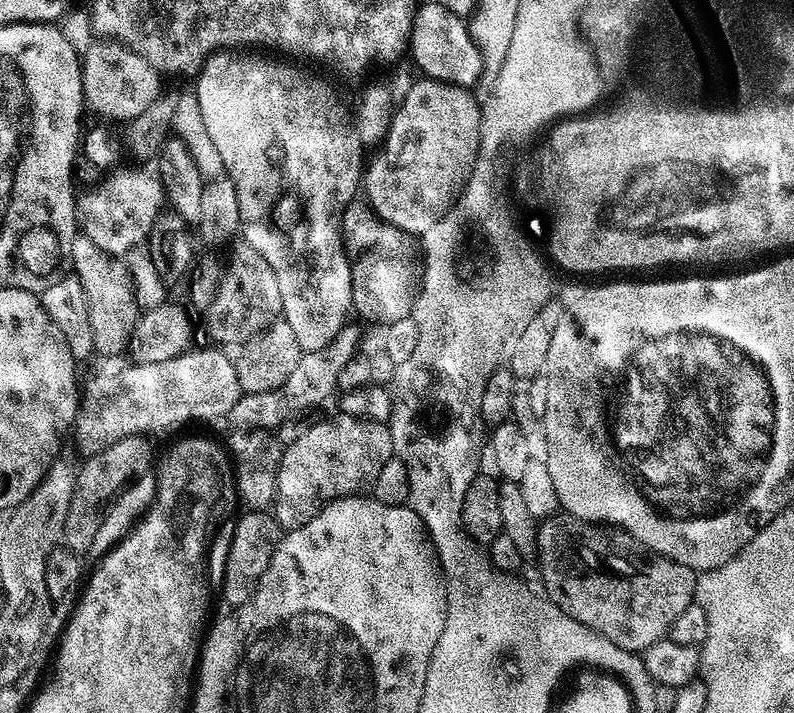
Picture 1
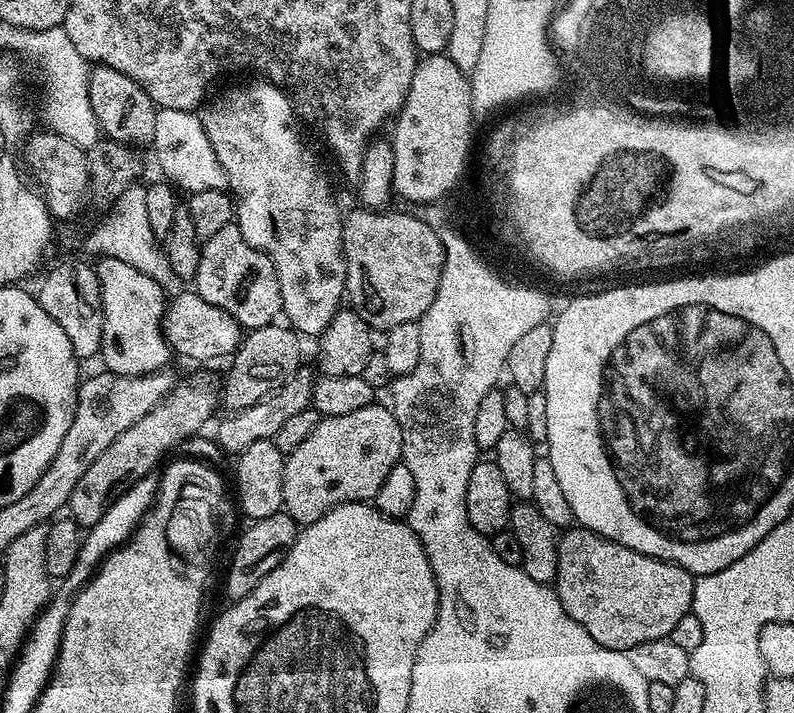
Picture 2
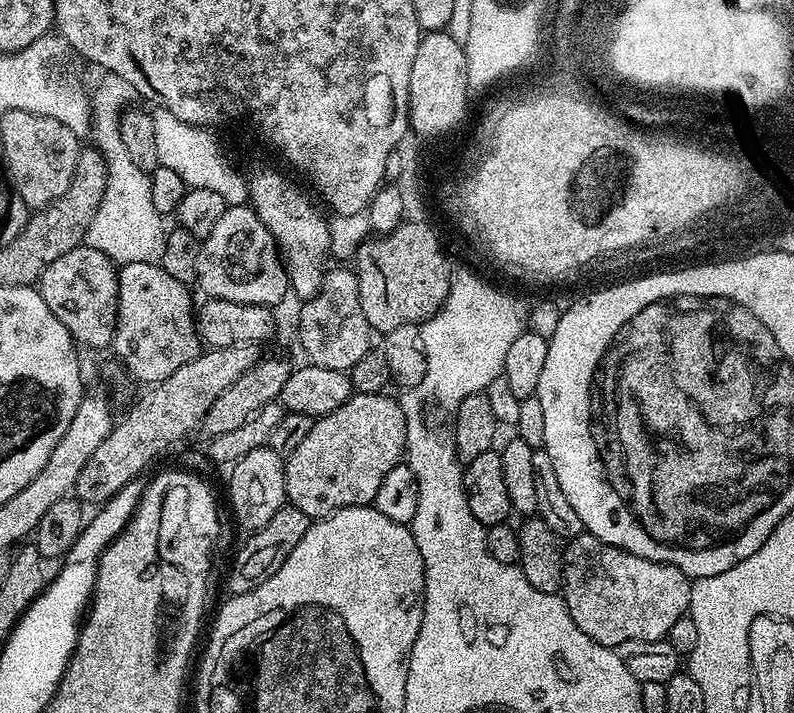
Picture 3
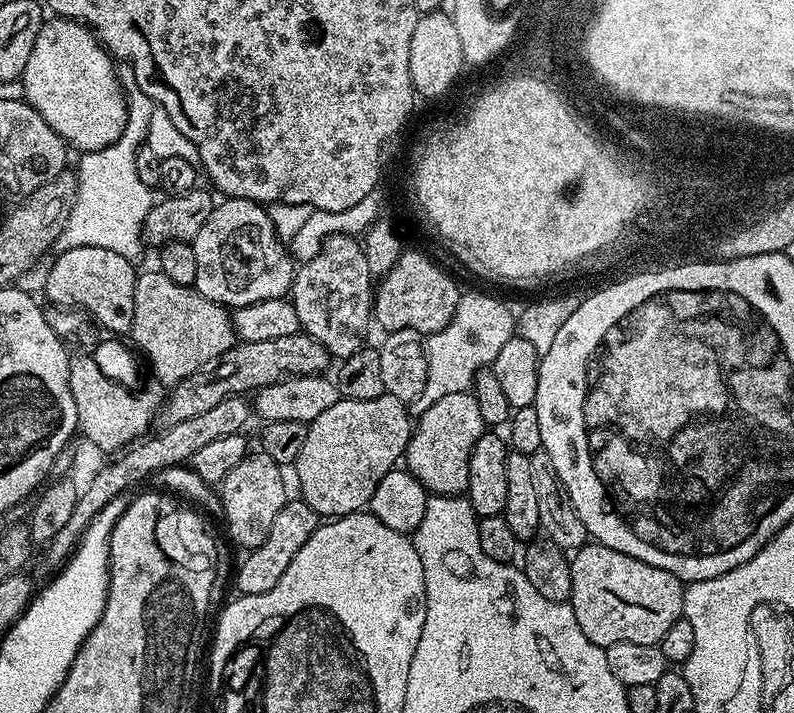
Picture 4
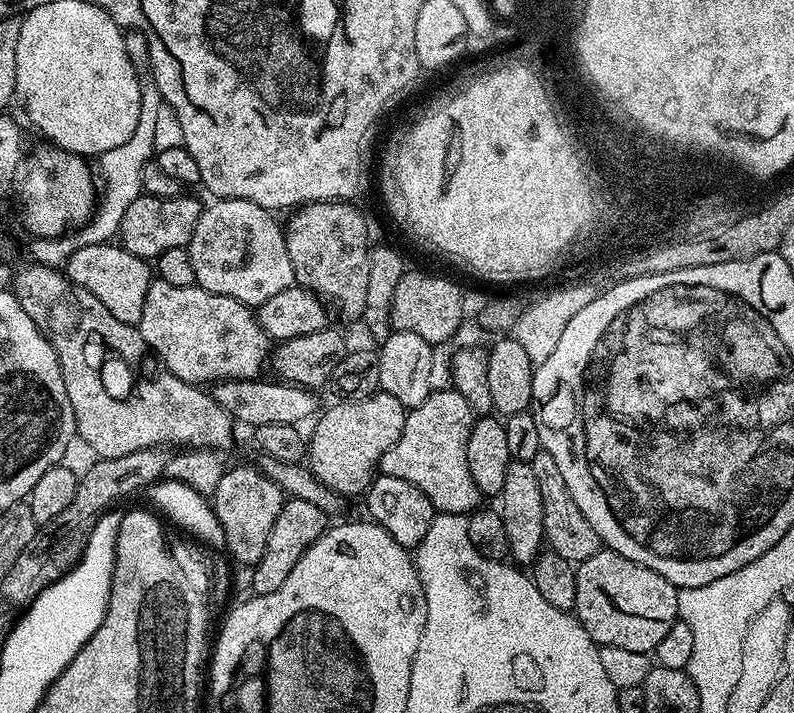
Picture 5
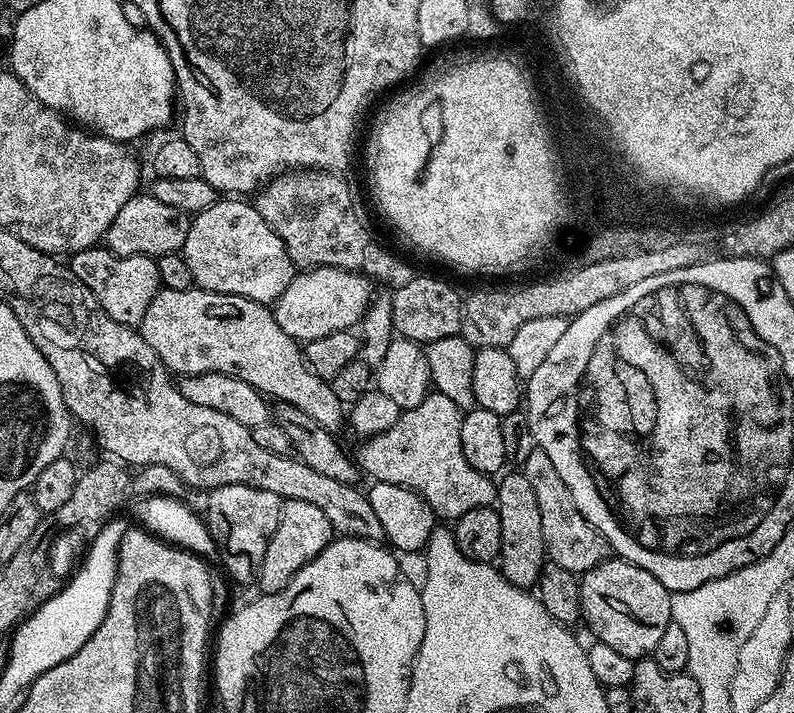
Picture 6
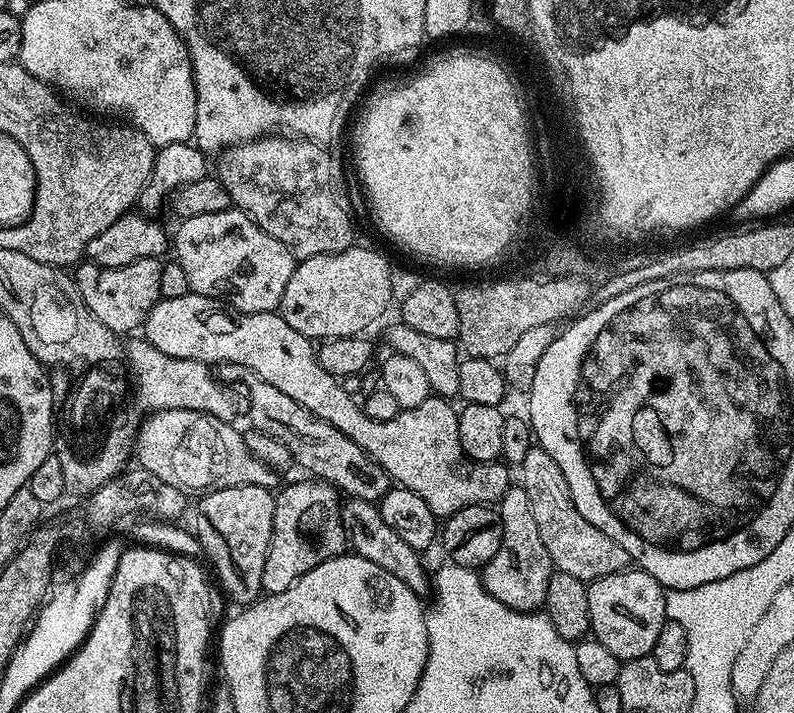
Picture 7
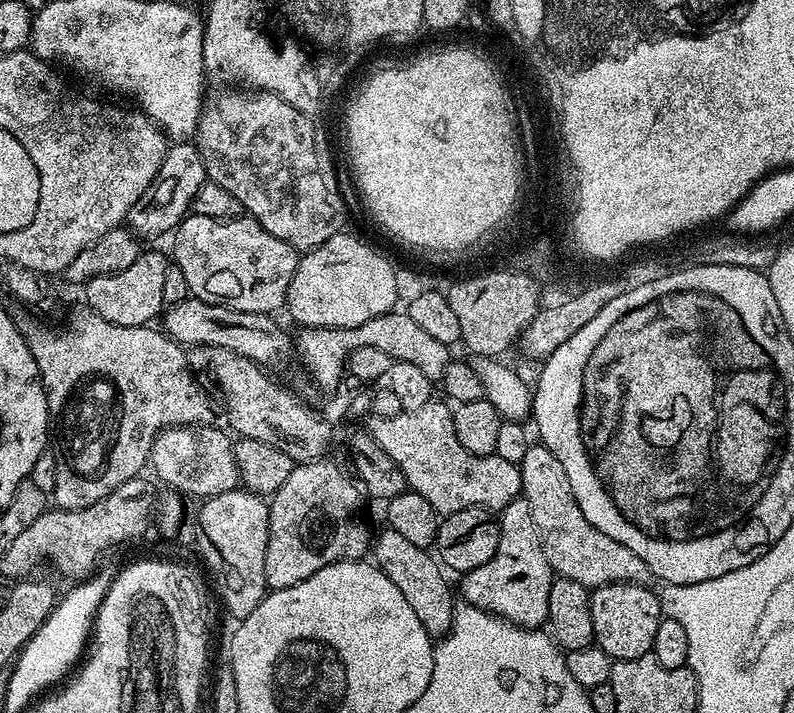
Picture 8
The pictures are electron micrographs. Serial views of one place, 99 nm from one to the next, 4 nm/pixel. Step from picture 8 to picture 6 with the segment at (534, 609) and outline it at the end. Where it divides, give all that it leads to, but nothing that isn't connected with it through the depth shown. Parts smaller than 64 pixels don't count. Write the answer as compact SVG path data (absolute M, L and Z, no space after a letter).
M512 470L509 476L501 475L496 490L495 510L502 522L502 546L498 557L500 573L514 586L535 589L540 582L540 571L546 563L542 518L538 514L538 501L530 481L523 471Z

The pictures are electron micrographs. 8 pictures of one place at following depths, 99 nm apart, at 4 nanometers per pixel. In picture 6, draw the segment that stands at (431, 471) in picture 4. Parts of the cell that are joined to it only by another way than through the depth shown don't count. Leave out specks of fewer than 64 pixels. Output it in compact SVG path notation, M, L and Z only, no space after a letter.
M432 390L428 397L418 406L406 408L401 411L398 422L390 426L377 436L367 437L360 448L360 453L355 453L354 459L359 471L369 476L369 481L390 482L394 486L406 486L414 490L432 508L437 518L444 522L455 522L462 514L470 514L470 510L491 508L496 502L497 481L485 472L474 470L470 462L466 462L466 454L462 454L462 438L460 437L459 419L462 413L458 406L446 394Z

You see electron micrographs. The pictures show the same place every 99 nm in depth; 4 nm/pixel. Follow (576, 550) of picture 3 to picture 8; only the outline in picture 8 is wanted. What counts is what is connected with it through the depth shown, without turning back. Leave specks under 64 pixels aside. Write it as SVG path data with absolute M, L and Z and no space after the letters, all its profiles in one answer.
M607 584L592 592L594 644L613 662L649 655L662 619L660 598L643 584Z

